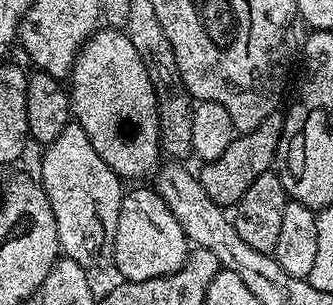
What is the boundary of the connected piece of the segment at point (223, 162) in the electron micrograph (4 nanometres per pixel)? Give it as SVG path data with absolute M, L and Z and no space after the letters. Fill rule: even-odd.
M282 112L271 113L269 119L261 122L261 127L236 136L235 140L229 143L225 155L221 155L221 159L208 161L202 166L203 170L198 170L199 182L201 187L205 187L209 199L213 199L217 205L224 207L238 205L241 195L249 191L249 183L253 183L257 175L268 172L276 164L279 155L279 140L283 134L283 119Z

